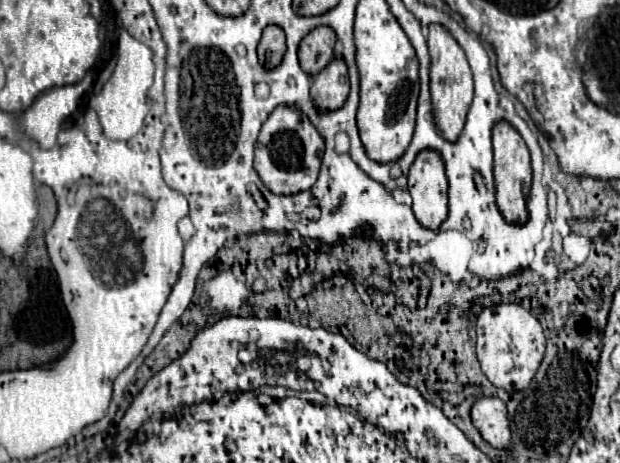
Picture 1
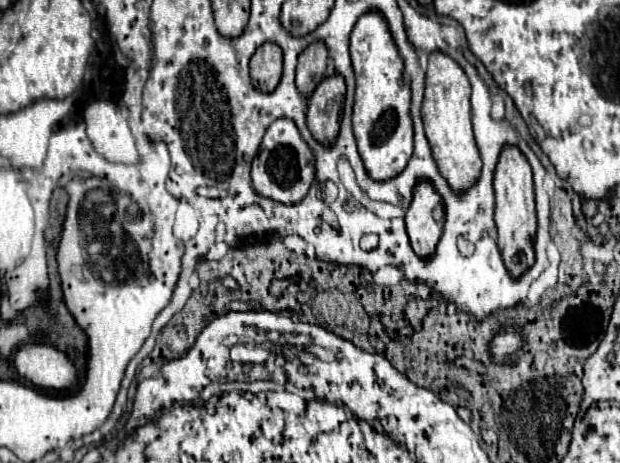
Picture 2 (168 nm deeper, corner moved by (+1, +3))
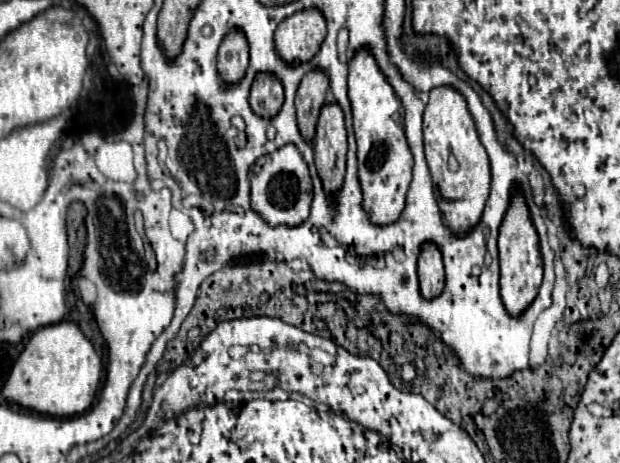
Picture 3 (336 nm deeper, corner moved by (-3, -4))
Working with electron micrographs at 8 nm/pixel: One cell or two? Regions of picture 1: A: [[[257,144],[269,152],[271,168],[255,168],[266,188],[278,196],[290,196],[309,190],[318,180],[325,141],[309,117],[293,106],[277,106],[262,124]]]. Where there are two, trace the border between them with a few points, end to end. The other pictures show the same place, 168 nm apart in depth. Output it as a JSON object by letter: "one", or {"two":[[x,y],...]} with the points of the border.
{"A":"one"}

